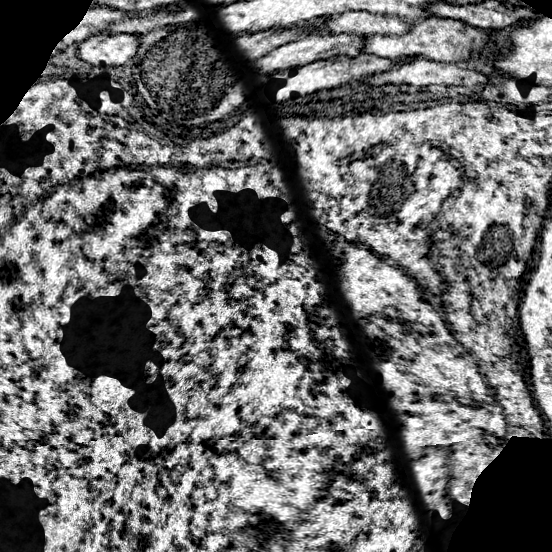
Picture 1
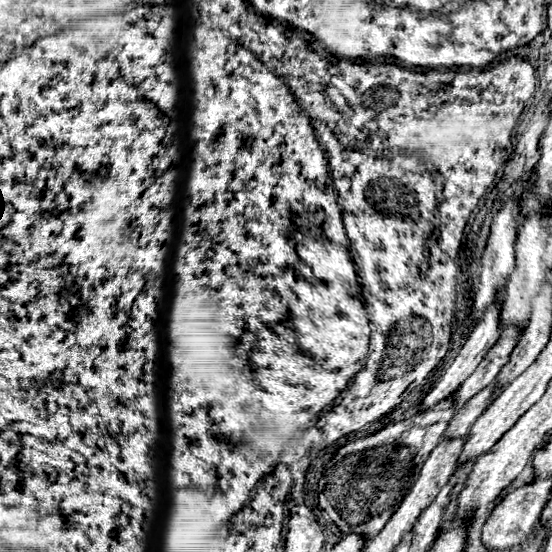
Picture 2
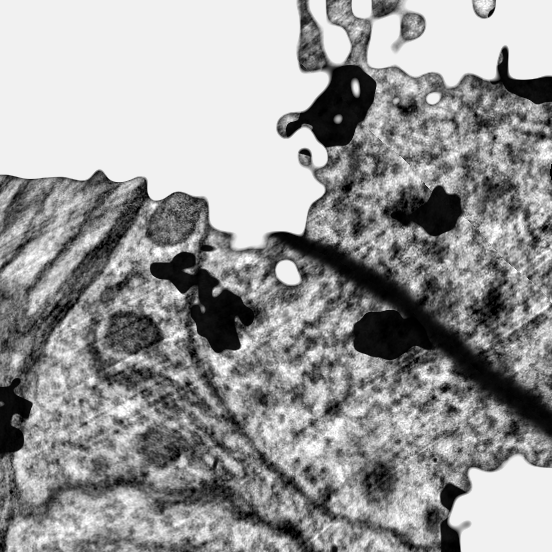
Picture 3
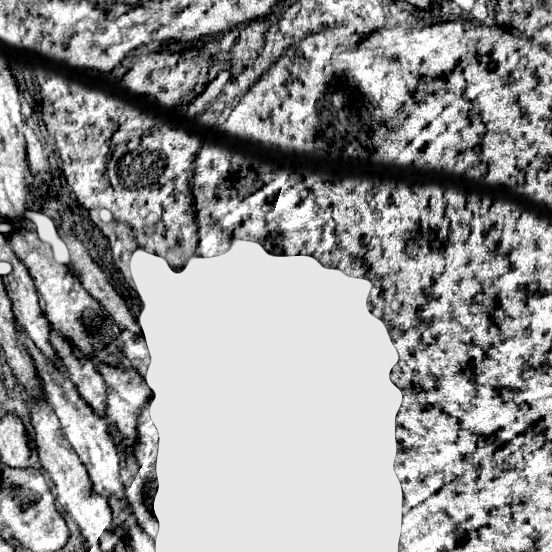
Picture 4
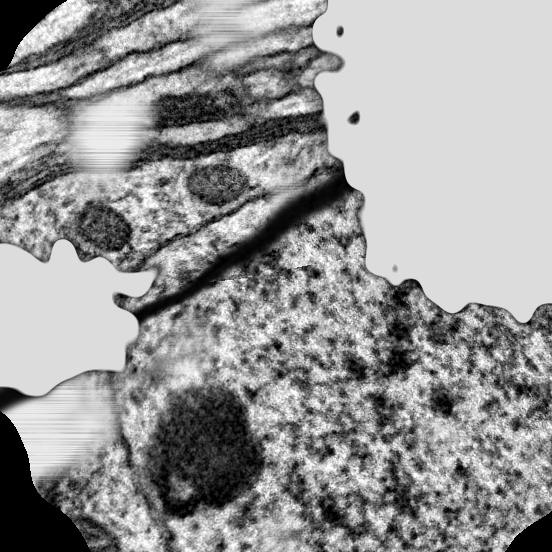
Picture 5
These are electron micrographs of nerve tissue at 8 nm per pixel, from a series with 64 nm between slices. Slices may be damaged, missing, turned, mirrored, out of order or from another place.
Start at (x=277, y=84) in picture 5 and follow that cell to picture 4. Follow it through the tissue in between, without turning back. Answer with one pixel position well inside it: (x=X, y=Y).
(x=136, y=392)

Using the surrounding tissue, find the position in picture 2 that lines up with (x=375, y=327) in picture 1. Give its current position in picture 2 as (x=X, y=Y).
(x=264, y=148)

